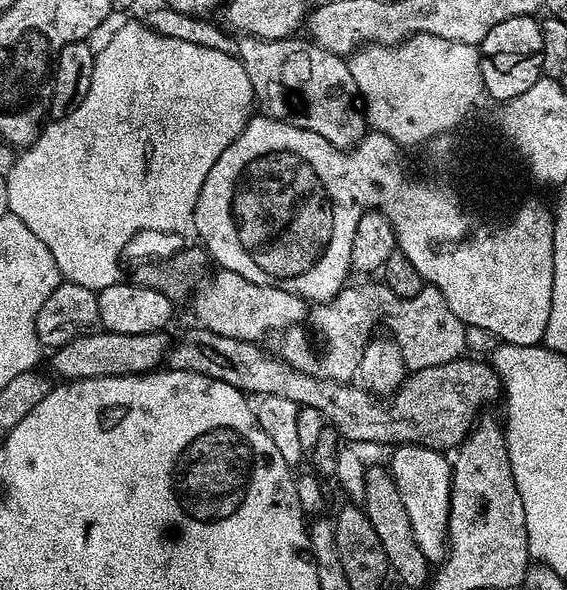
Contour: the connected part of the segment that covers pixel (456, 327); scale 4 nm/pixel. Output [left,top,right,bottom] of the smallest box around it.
[284,283,467,382]

